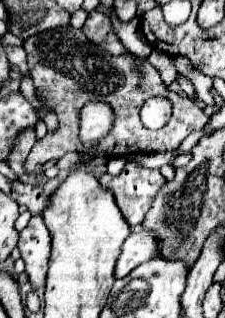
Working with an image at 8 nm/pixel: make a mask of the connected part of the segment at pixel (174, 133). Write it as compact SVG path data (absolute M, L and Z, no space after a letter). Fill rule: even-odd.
M71 24L69 26L61 26L61 28L55 28L55 30L47 30L43 34L37 34L37 36L31 36L29 40L25 40L23 44L25 52L27 52L27 58L29 58L29 74L31 74L31 80L35 84L35 90L47 90L47 94L51 94L51 106L55 106L55 114L59 118L59 128L53 130L53 132L47 132L45 138L41 138L39 142L35 142L33 150L29 152L23 168L27 174L33 174L37 172L45 162L49 160L59 160L61 156L65 156L67 152L75 152L79 150L79 110L85 102L89 100L103 100L103 102L109 102L115 110L115 124L109 132L111 140L115 140L115 144L107 144L107 140L103 140L105 144L99 144L99 150L103 150L109 158L113 156L131 156L131 154L139 154L139 152L167 152L167 150L175 150L187 134L191 134L193 130L199 130L203 128L207 122L209 122L209 116L193 102L189 100L187 96L179 96L177 92L171 92L163 80L161 80L161 74L155 66L151 66L149 62L145 62L141 68L137 68L137 64L127 58L127 56L111 56L109 52L101 50L99 46L91 44L81 30L73 28ZM151 96L167 96L171 102L173 102L173 116L171 120L161 128L161 130L147 130L141 120L139 120L139 110L143 106L143 102Z

